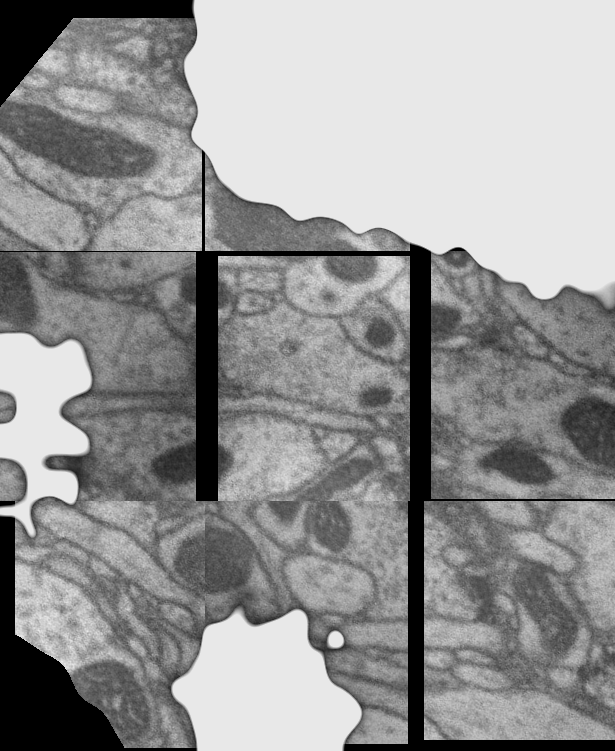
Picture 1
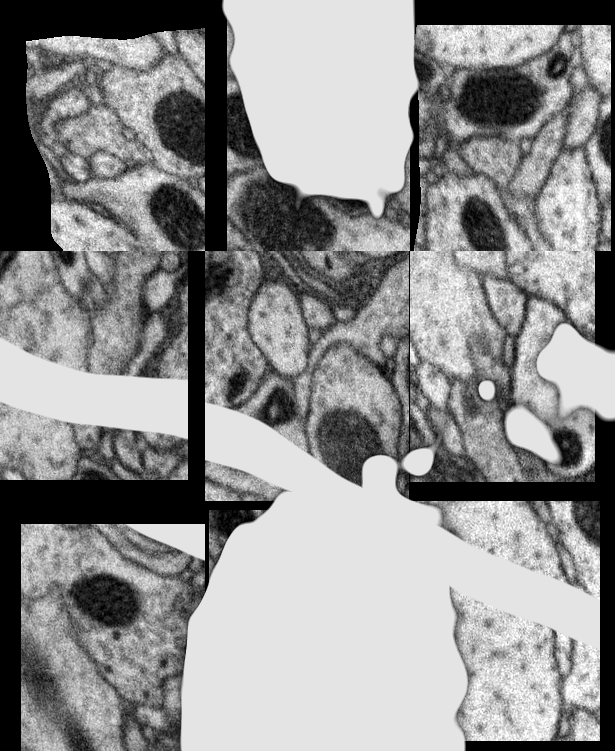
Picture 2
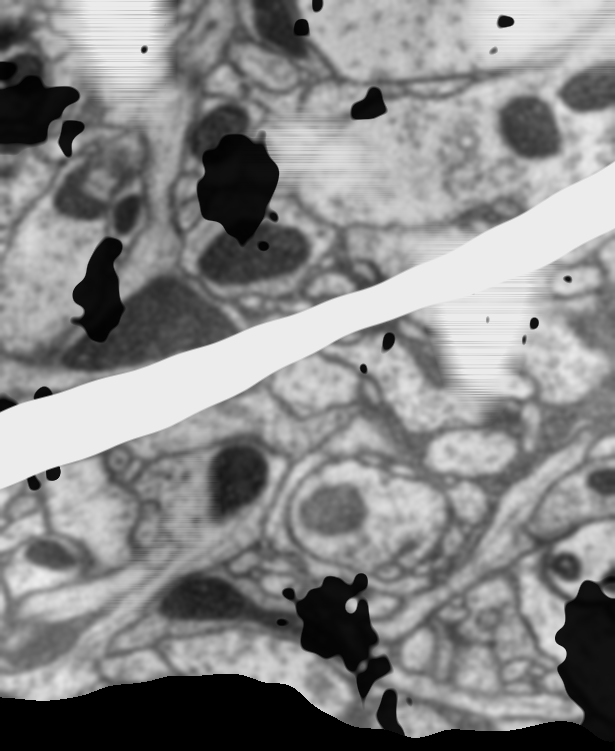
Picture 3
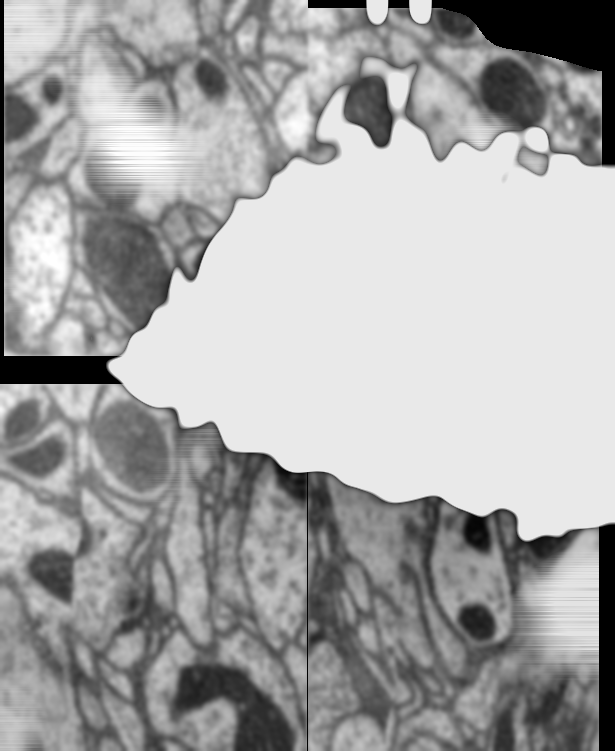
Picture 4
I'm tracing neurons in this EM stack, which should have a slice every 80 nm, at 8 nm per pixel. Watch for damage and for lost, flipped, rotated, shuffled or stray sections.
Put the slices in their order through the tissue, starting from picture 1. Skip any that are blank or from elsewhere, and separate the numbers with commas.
1, 4, 2, 3

